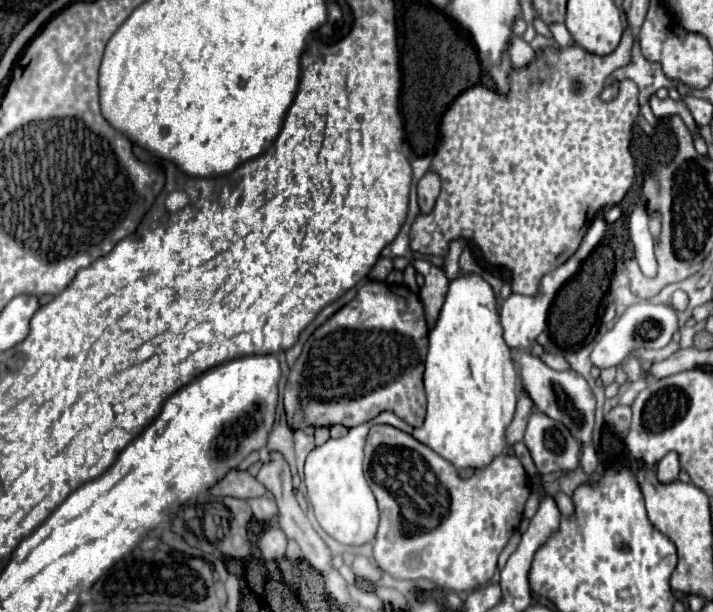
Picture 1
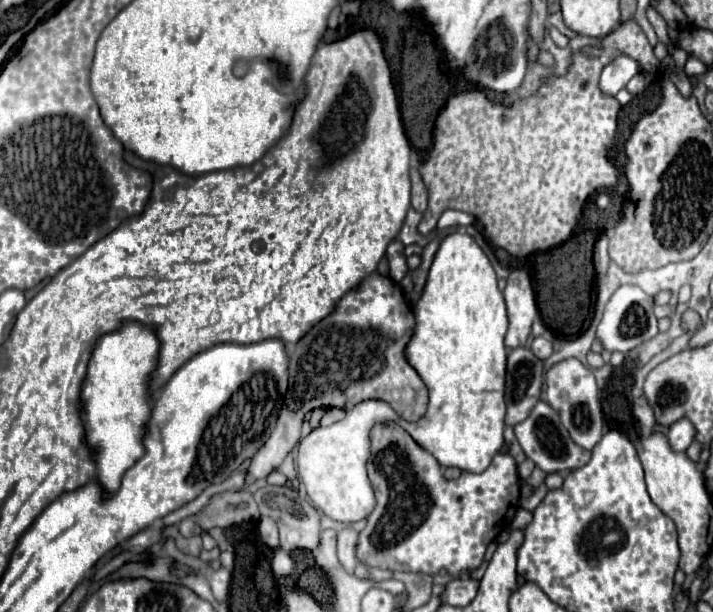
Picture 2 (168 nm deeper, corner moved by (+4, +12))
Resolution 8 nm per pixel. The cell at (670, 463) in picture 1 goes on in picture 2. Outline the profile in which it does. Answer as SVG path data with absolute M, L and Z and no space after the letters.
M681 418L669 428L667 438L669 438L669 444L673 450L685 452L689 448L689 444L695 440L695 434L697 434L695 426L687 418Z

